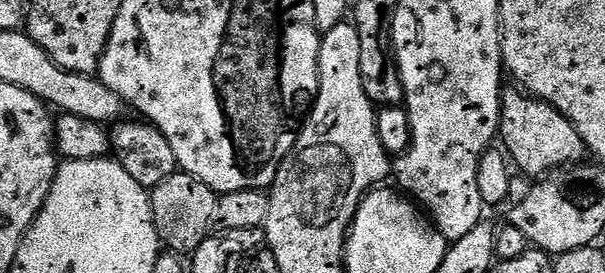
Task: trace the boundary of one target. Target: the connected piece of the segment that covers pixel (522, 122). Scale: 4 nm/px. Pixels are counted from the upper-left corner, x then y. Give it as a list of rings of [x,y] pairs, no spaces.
[[[503,89],[500,127],[500,142],[503,142],[501,145],[509,161],[517,169],[519,166],[522,169],[519,171],[526,176],[545,176],[552,170],[581,163],[585,159],[582,157],[587,157],[588,151],[574,125],[559,110],[542,99],[532,98],[521,89],[513,89]]]

